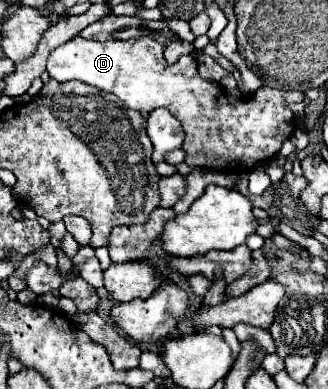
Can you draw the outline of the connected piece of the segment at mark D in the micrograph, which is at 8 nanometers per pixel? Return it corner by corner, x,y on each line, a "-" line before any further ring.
81,36
71,38
63,46
51,50
47,58
47,72
59,82
79,80
85,84
91,84
103,92
111,92
119,96
127,106
135,110
155,110
155,108
167,108
183,126
185,130
185,142
183,150
187,152
187,164
189,166
201,166
211,170
223,170
223,172
249,172
255,164
267,162
277,156
281,144
293,134
295,130
295,114
287,104
291,102
303,102
303,92
297,90
275,90
269,86
259,88
253,96
242,98
232,105
226,93
221,90
219,84
201,80
197,74
197,60
193,54
185,54
179,58
173,66
165,64
165,58
161,54
161,44
153,38
137,38
137,40
107,40
107,42
95,42

